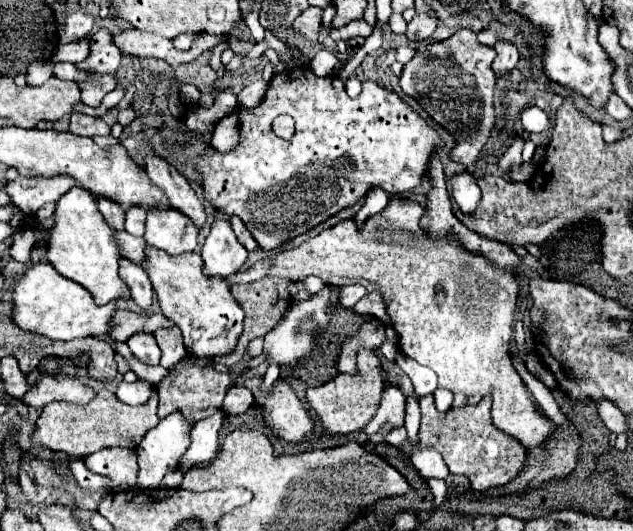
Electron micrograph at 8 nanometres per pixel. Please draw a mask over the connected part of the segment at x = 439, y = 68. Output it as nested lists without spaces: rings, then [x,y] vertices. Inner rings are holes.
[[[460,30],[442,42],[422,42],[418,46],[414,60],[404,66],[400,76],[400,88],[404,94],[418,100],[418,104],[428,112],[428,116],[448,130],[456,146],[450,150],[450,158],[460,162],[468,172],[476,170],[480,150],[488,142],[494,128],[494,84],[496,76],[490,68],[496,58],[494,48],[484,46],[476,40],[470,30]]]

